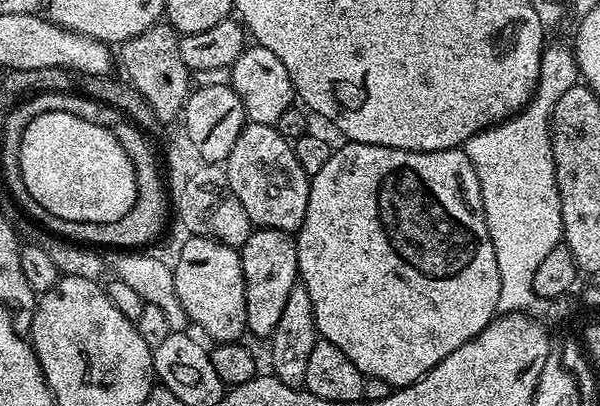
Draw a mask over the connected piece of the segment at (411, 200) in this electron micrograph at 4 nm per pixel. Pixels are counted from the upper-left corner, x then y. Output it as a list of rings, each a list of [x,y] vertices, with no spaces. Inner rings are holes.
[[[346,141],[344,145],[345,150],[340,150],[340,148],[334,149],[333,155],[329,158],[327,164],[323,164],[321,173],[312,175],[311,178],[307,216],[303,220],[300,230],[296,231],[295,234],[299,282],[300,285],[307,288],[307,296],[311,296],[311,304],[315,308],[317,333],[324,341],[335,344],[335,348],[339,348],[339,352],[343,352],[343,356],[347,356],[347,360],[351,360],[351,364],[361,368],[361,372],[366,378],[387,380],[387,384],[391,384],[394,388],[411,386],[414,382],[418,382],[424,374],[431,372],[431,368],[435,368],[435,364],[439,364],[447,356],[451,356],[451,352],[455,352],[455,348],[467,344],[467,340],[471,340],[479,332],[483,332],[483,328],[487,328],[487,324],[492,322],[498,313],[497,305],[499,304],[499,288],[501,287],[499,264],[495,260],[495,248],[491,244],[491,236],[487,232],[487,220],[483,212],[483,196],[479,192],[479,176],[475,176],[475,168],[471,164],[469,157],[465,155],[464,149],[461,148],[454,148],[452,150],[398,150],[390,146],[383,147],[376,146],[375,144],[350,141]]]

